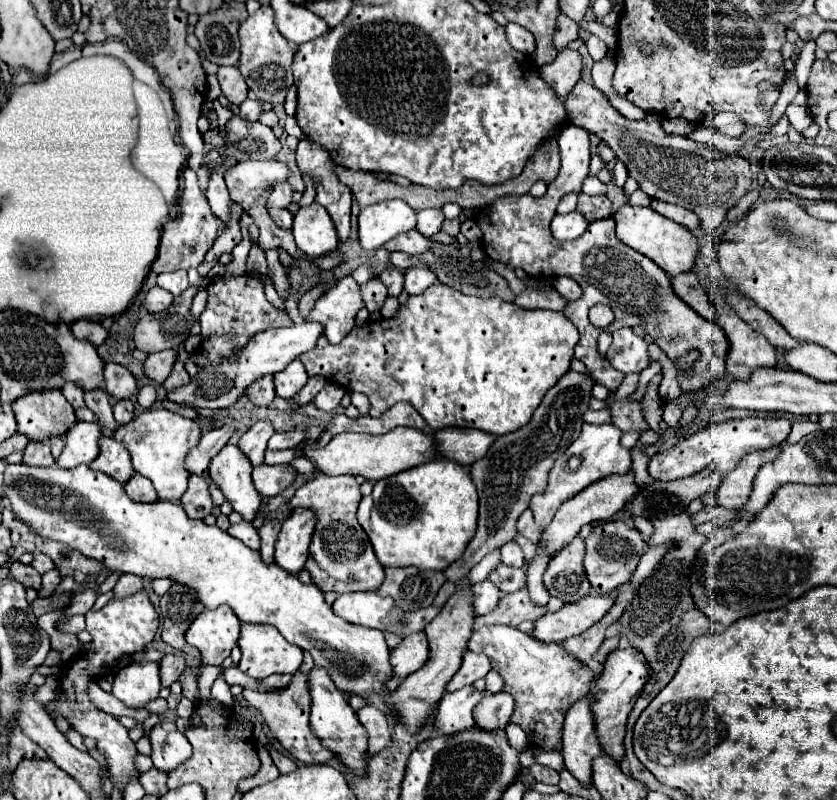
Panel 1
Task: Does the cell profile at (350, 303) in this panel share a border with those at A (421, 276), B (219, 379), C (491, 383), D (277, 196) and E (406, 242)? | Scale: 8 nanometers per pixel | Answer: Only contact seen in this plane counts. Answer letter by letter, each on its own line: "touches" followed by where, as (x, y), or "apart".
A: apart
B: touches (317, 322)
C: touches (340, 340)
D: apart
E: apart

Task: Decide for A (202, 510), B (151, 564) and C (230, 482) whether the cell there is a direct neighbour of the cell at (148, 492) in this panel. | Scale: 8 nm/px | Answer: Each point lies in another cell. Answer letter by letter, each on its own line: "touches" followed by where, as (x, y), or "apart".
A: apart
B: touches (136, 500)
C: apart

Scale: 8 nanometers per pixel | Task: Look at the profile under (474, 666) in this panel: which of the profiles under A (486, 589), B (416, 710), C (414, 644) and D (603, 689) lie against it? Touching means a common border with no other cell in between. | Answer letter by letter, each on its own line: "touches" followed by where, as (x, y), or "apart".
A: apart
B: touches (456, 672)
C: apart
D: apart

